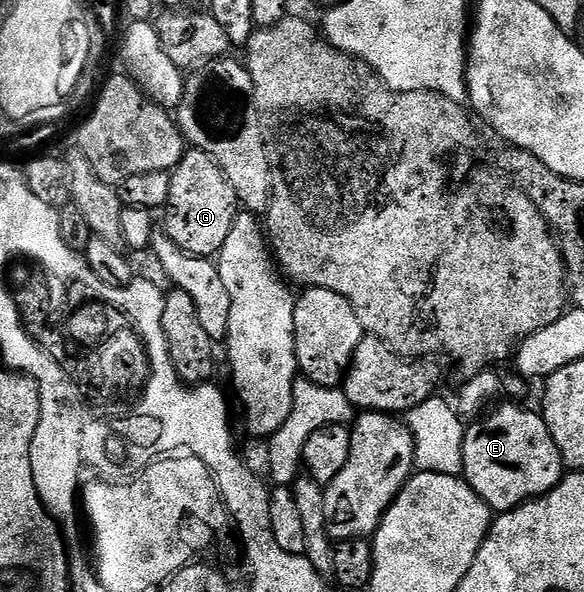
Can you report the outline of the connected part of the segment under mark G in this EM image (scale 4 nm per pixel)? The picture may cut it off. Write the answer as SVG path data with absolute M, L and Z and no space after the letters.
M185 150L179 164L171 172L168 214L168 238L190 255L216 257L226 245L230 225L234 225L240 199L236 196L234 185L226 177L216 160L207 151Z

